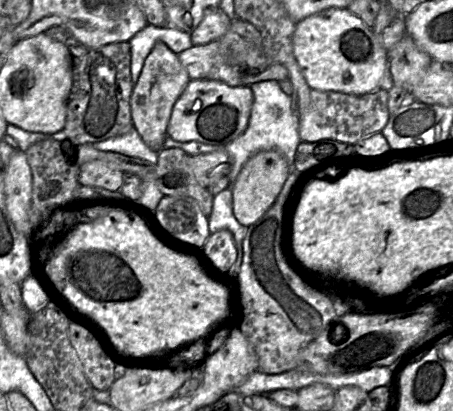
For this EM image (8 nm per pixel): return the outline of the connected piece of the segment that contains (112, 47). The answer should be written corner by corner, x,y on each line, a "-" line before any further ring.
54,26
44,33
50,38
63,43
71,54
72,87
67,101
66,122
62,129
66,139
73,143
93,144
123,135
134,128
130,109
130,97
134,85
131,79
131,49
129,42
114,42
98,48
90,48
80,43
65,27

